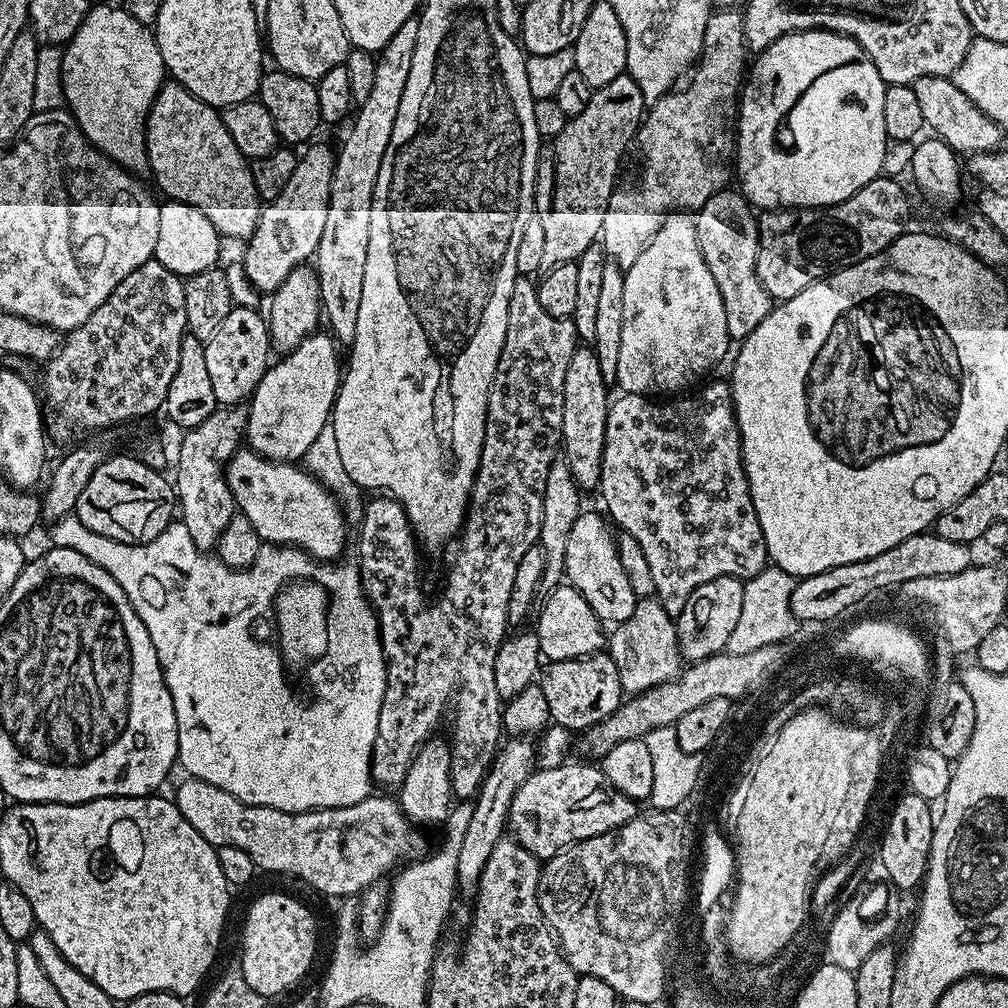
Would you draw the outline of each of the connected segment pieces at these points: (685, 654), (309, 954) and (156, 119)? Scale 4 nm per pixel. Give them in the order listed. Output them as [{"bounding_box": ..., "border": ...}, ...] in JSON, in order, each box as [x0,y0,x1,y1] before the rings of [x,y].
[{"bounding_box":[675,576,744,661],"border":[[[723,576],[698,586],[698,590],[690,594],[686,606],[675,617],[680,655],[685,661],[705,660],[725,651],[730,634],[741,617],[744,583],[738,576]]]},{"bounding_box":[238,892,316,998],"border":[[[268,892],[249,906],[248,917],[244,920],[244,953],[238,957],[238,963],[244,972],[246,982],[250,982],[250,986],[254,986],[254,990],[258,990],[260,996],[271,998],[287,988],[294,987],[307,974],[315,956],[316,920],[302,901],[295,900],[284,892]]]},{"bounding_box":[144,82,262,242],"border":[[[165,82],[148,112],[144,141],[148,151],[147,171],[152,172],[157,186],[168,195],[165,197],[169,201],[189,204],[206,214],[206,218],[221,237],[229,236],[232,240],[244,242],[254,234],[262,201],[254,186],[249,161],[238,150],[238,146],[234,146],[234,138],[230,138],[230,130],[226,130],[223,115],[217,109],[187,92],[182,85]]]}]

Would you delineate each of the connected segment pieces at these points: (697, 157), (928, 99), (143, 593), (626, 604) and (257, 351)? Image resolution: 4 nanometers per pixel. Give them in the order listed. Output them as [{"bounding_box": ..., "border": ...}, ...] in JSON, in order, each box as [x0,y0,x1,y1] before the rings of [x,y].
[{"bounding_box":[598,10,750,270],"border":[[[716,10],[709,16],[706,22],[706,34],[704,35],[704,51],[700,54],[700,59],[695,65],[694,71],[691,73],[692,81],[683,88],[677,87],[675,90],[668,92],[661,100],[655,101],[647,109],[646,115],[640,125],[640,131],[636,133],[634,141],[635,147],[640,147],[640,177],[637,178],[636,184],[632,184],[629,188],[624,186],[617,187],[613,192],[610,202],[606,206],[606,218],[602,218],[602,230],[600,231],[598,240],[604,249],[605,257],[610,258],[611,263],[619,266],[619,268],[627,270],[630,266],[634,266],[634,262],[638,262],[642,250],[646,250],[646,246],[650,246],[650,242],[654,238],[654,234],[658,234],[658,230],[664,224],[664,217],[681,210],[698,210],[706,202],[710,202],[710,198],[715,192],[725,191],[729,187],[728,179],[733,179],[734,165],[736,162],[736,134],[738,131],[738,97],[742,91],[742,85],[746,79],[746,64],[744,68],[744,59],[750,56],[750,49],[744,43],[744,17],[736,10]]]},{"bounding_box":[911,76,1002,154],"border":[[[927,76],[918,78],[911,84],[915,97],[918,98],[919,108],[922,110],[924,128],[933,137],[951,146],[957,154],[971,154],[973,152],[990,152],[1001,147],[1002,130],[962,90],[958,90],[955,79],[947,76]]]},{"bounding_box":[51,514,386,812],"border":[[[75,514],[63,516],[62,519],[55,521],[51,528],[51,543],[55,547],[78,550],[78,554],[90,558],[90,562],[102,566],[102,570],[106,570],[106,574],[110,574],[114,578],[114,582],[118,582],[118,586],[122,586],[130,606],[134,606],[138,618],[142,618],[142,622],[146,626],[146,634],[150,634],[150,642],[154,642],[154,650],[158,654],[160,669],[164,675],[166,686],[170,690],[170,698],[174,702],[174,714],[178,718],[178,754],[176,758],[179,767],[184,767],[188,771],[185,773],[191,779],[210,782],[210,786],[218,786],[218,790],[226,790],[226,794],[234,794],[234,798],[238,798],[247,804],[266,806],[267,808],[282,810],[283,812],[312,812],[316,808],[345,808],[346,806],[354,806],[354,802],[362,802],[370,795],[374,788],[371,774],[374,738],[378,734],[378,714],[382,710],[382,694],[386,694],[386,664],[384,662],[384,651],[380,645],[380,624],[376,621],[376,613],[372,611],[371,604],[364,597],[364,587],[360,581],[360,569],[355,563],[321,562],[312,559],[307,552],[299,548],[265,543],[253,564],[249,565],[246,570],[236,571],[226,567],[215,555],[200,552],[198,546],[194,546],[194,541],[190,538],[190,530],[186,530],[186,526],[179,522],[169,524],[166,530],[162,530],[162,534],[158,534],[158,538],[154,538],[145,544],[123,544],[114,538],[106,538],[102,534],[94,534],[94,530],[90,530],[90,526],[82,526],[82,522]]]},{"bounding_box":[564,511,638,626],"border":[[[581,511],[578,522],[570,530],[570,538],[566,541],[566,558],[564,559],[564,575],[567,583],[590,602],[590,610],[601,622],[615,626],[626,622],[630,614],[634,614],[634,606],[638,597],[630,586],[630,578],[626,570],[622,570],[622,558],[618,558],[616,536],[609,521],[596,512]]]},{"bounding_box":[205,307,270,406],"border":[[[233,307],[232,312],[226,314],[222,326],[218,326],[215,334],[205,343],[206,371],[210,373],[217,405],[227,406],[247,401],[270,366],[268,322],[258,313],[256,308]]]}]

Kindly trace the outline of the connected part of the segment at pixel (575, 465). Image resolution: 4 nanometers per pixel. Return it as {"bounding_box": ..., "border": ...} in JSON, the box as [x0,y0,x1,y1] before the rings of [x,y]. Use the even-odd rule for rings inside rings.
{"bounding_box":[562,346,609,490],"border":[[[590,346],[577,347],[570,358],[570,366],[566,366],[566,382],[562,386],[562,460],[568,465],[576,487],[581,490],[599,489],[600,471],[602,470],[602,454],[606,438],[606,418],[608,417],[609,381],[602,374],[602,366],[598,366],[596,351]]]}

